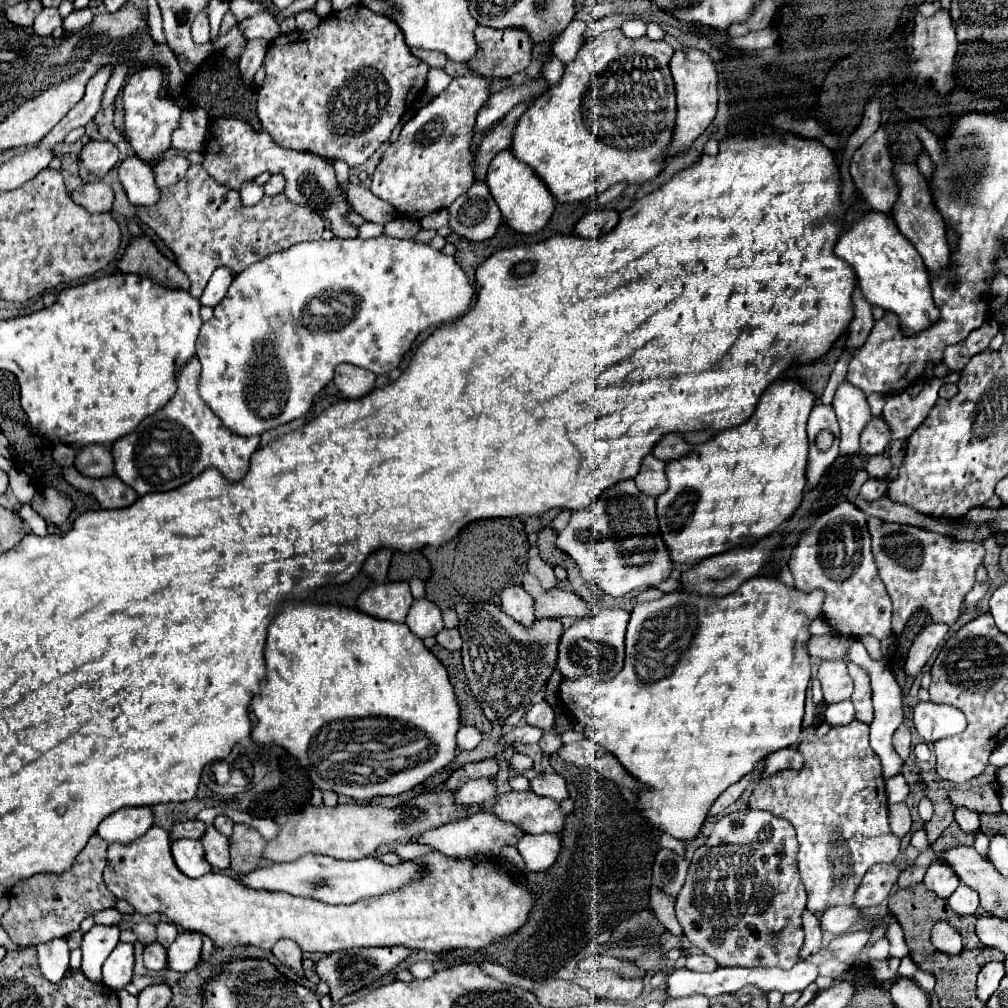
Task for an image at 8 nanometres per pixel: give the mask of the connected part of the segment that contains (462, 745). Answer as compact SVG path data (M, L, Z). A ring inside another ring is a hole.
M461 726L457 732L457 748L459 750L473 750L481 742L481 734L473 726Z

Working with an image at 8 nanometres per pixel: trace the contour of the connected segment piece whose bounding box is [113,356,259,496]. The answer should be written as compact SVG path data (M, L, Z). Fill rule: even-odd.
M197 356L177 372L175 396L153 416L145 418L133 434L119 438L115 448L115 474L137 490L139 496L149 492L169 492L191 482L207 468L217 468L225 480L239 482L249 468L249 458L257 450L259 438L243 438L229 432L221 420L209 410L197 392L201 364ZM175 454L179 464L163 464L165 456Z

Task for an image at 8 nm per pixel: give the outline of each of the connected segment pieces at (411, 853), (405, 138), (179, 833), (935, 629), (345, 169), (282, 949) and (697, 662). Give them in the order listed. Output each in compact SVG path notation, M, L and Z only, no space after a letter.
M407 842L407 844L397 844L395 848L391 848L393 852L397 852L403 860L413 860L413 858L419 858L423 854L429 854L433 852L431 846L425 846L425 844L415 844L415 842Z
M481 76L453 78L453 82L427 106L423 106L401 130L399 138L383 152L371 178L371 192L389 202L397 214L409 220L449 208L473 182L473 126L481 104L489 98L489 82Z
M187 820L187 822L177 822L171 830L171 840L177 838L201 838L205 834L205 824L199 820Z
M929 624L913 642L913 646L909 648L907 660L905 660L905 676L907 678L917 678L917 674L921 672L921 668L925 666L925 662L931 658L933 650L939 646L939 642L943 640L943 636L947 634L947 626L945 624Z
M329 160L333 166L335 166L335 172L337 172L337 180L339 180L339 186L341 186L341 192L345 194L345 182L349 182L349 166L345 162L339 162L339 160Z
M281 938L281 942L277 942L273 946L273 954L283 962L287 964L289 968L293 968L297 974L303 974L303 968L301 968L301 958L303 958L303 952L301 948L297 946L297 942L289 940L289 938Z
M753 576L749 578L739 590L727 594L727 596L705 596L699 592L691 590L675 590L665 594L659 600L651 602L637 602L631 620L627 626L627 636L625 636L625 666L623 670L609 682L595 682L595 678L583 676L577 680L563 680L561 682L561 698L565 706L573 712L573 716L585 724L585 734L599 746L605 746L611 754L617 756L617 760L623 764L623 768L641 780L643 784L649 786L649 790L641 790L639 804L637 808L641 814L647 818L647 822L653 828L661 828L667 834L675 836L677 840L693 840L699 834L701 824L705 822L707 810L713 804L713 800L731 784L739 782L745 774L749 774L755 764L799 740L801 732L801 720L803 720L803 708L805 708L805 690L811 680L811 664L809 664L809 652L807 652L807 642L811 638L809 626L815 618L821 616L821 604L825 602L825 592L823 590L813 590L813 592L801 592L797 588L789 588L775 576Z

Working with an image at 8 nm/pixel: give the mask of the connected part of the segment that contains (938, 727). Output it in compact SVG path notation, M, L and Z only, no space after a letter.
M919 702L913 708L913 722L925 742L961 734L961 730L965 728L965 716L959 710L933 702Z

